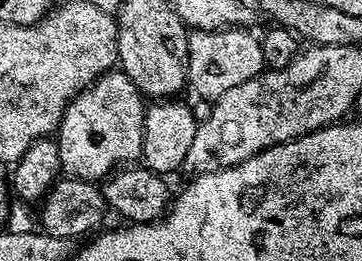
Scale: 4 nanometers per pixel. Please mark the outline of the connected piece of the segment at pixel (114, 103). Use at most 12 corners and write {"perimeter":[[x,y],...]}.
{"perimeter":[[122,69],[67,105],[68,175],[98,183],[143,156],[144,95]]}

